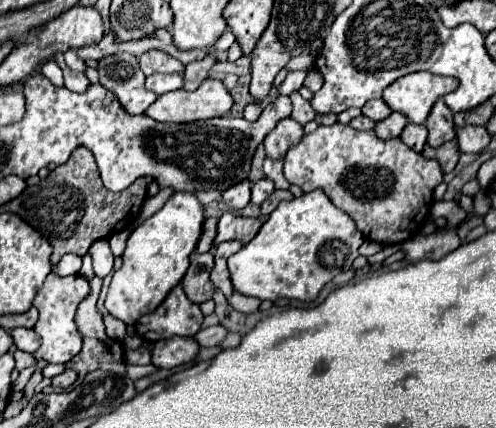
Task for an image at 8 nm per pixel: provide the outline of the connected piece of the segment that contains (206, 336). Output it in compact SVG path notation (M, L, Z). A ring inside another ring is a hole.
M215 325L215 327L207 327L207 329L201 329L197 335L195 335L195 341L201 345L201 347L215 347L223 341L223 337L227 335L227 329L221 327L221 325Z

